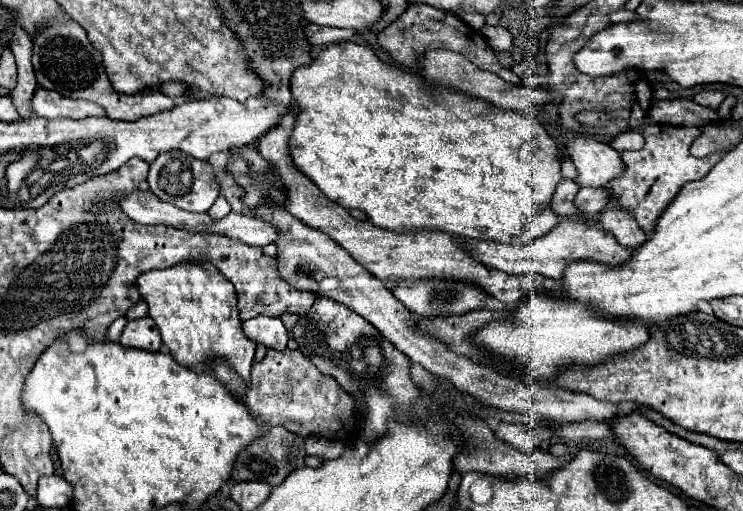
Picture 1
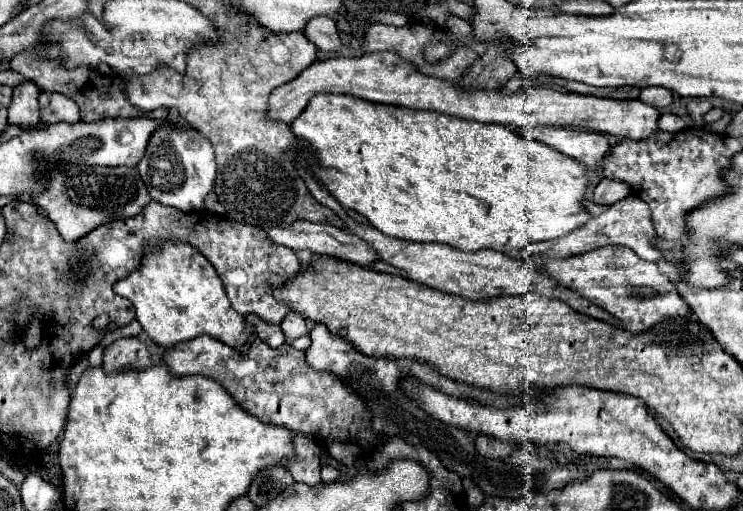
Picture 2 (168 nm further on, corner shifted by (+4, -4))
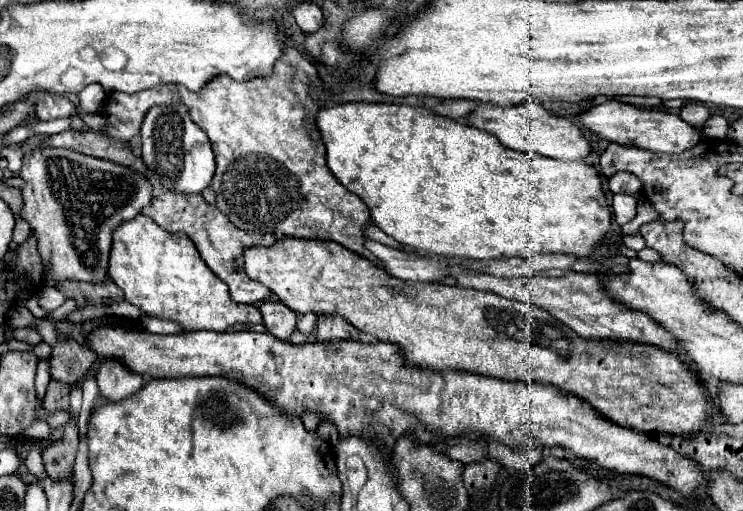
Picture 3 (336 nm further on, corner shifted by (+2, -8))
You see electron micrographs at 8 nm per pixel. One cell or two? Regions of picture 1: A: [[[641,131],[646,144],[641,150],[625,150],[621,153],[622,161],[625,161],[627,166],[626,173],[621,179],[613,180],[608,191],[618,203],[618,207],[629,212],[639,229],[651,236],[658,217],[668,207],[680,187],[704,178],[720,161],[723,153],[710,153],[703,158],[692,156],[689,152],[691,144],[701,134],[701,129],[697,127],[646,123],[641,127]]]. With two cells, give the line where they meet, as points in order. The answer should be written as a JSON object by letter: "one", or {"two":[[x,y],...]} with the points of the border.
{"A":"one"}

